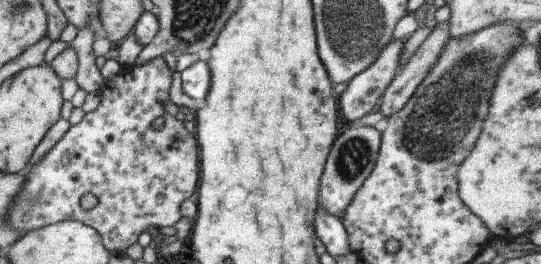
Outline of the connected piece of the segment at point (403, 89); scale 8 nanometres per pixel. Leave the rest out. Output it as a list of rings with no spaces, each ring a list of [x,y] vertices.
[[[448,21],[438,22],[431,28],[429,34],[426,34],[425,40],[414,50],[403,68],[385,87],[378,112],[389,116],[407,104],[415,89],[434,67],[449,38]]]

